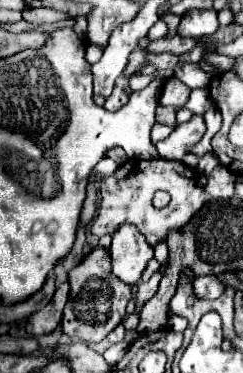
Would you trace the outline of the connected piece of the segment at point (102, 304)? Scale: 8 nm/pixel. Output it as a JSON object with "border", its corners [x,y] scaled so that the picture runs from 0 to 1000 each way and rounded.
{"border":[[[391,662],[374,678],[358,678],[333,694],[317,716],[284,727],[292,780],[284,780],[284,807],[267,818],[259,861],[251,861],[251,882],[276,898],[399,920],[432,909],[506,861],[514,823],[547,802],[547,769],[498,753],[481,753],[490,764],[465,769],[449,764],[449,748],[465,748],[465,737],[457,737],[449,673],[432,662]]]}

